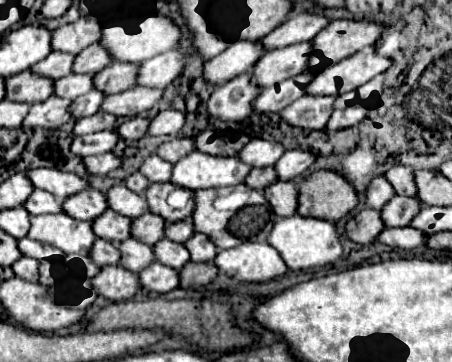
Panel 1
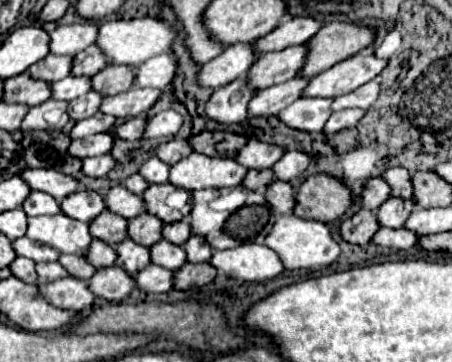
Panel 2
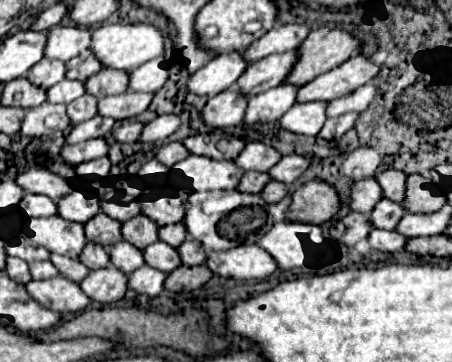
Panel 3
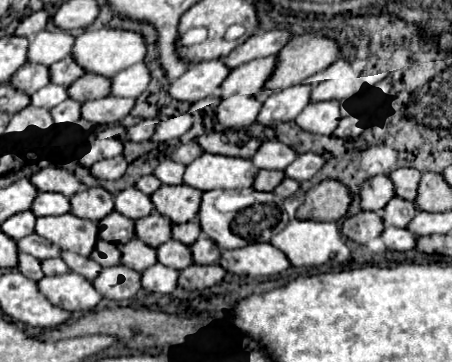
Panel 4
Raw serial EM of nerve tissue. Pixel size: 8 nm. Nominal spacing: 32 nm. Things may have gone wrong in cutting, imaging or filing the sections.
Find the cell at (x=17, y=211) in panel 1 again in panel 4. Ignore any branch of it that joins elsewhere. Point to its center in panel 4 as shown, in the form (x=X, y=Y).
(x=18, y=226)

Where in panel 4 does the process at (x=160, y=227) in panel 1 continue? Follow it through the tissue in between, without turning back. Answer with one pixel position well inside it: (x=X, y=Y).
(x=155, y=229)

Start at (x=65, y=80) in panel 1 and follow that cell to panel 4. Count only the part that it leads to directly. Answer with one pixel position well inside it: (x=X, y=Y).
(x=50, y=96)

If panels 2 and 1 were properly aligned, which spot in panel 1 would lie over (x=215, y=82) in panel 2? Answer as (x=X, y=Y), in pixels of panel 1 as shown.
(x=215, y=82)

